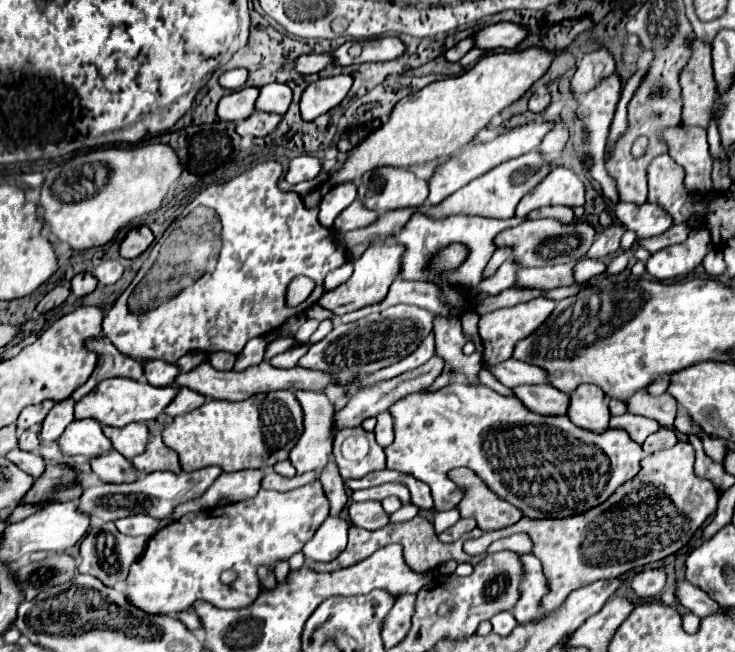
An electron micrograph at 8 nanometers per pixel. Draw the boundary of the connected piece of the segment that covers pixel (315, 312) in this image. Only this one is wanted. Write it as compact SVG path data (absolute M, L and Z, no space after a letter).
M317 303L307 309L306 315L307 318L316 319L319 322L322 322L324 319L334 320L336 317L331 311L324 309Z

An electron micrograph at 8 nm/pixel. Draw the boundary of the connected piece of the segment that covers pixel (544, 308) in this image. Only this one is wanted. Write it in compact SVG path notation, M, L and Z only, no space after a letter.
M532 299L528 303L520 303L516 307L510 307L510 309L496 309L488 315L484 315L480 319L480 337L482 337L482 343L484 343L484 351L482 351L482 363L484 365L498 365L502 361L508 361L512 357L512 351L516 347L516 343L520 339L526 339L530 337L548 317L550 313L554 311L554 301L550 299Z

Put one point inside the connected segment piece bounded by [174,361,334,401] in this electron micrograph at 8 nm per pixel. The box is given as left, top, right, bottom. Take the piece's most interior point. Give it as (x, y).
(231, 385)

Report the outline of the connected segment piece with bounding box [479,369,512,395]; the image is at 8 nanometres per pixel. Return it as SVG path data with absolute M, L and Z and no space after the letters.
M481 369L479 372L479 381L481 384L491 388L501 395L512 395L512 390L501 384L489 371Z

